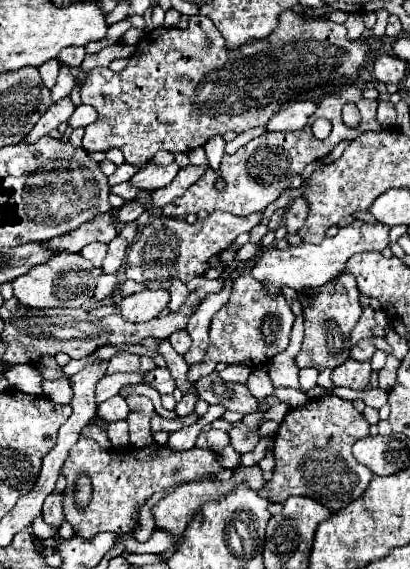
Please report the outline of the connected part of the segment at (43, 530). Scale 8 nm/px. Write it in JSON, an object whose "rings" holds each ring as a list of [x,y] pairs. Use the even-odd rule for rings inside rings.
{"rings":[[[42,513],[32,521],[32,529],[34,529],[34,535],[38,539],[50,539],[50,537],[56,537],[56,533],[58,533],[52,525],[46,525]]]}

